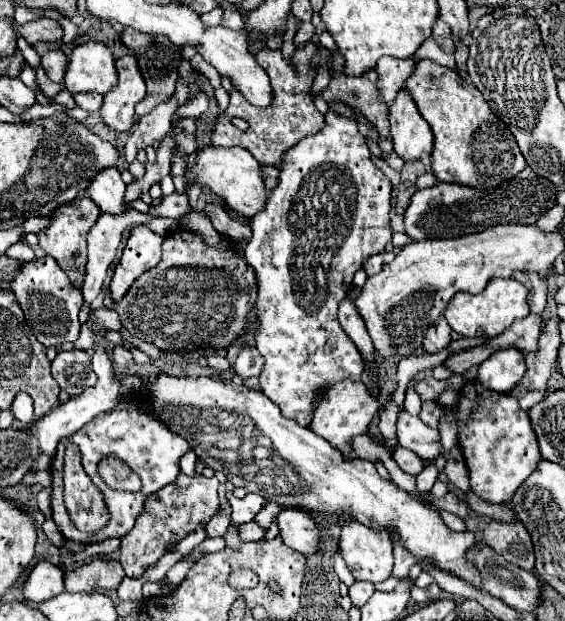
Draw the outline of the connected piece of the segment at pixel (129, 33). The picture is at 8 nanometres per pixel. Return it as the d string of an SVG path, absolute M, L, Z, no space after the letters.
M131 28L121 30L121 40L139 58L139 68L141 68L145 84L147 84L145 98L135 106L135 116L141 118L141 116L149 114L157 104L165 102L173 94L175 82L177 82L177 66L181 64L181 54L179 54L177 46L171 44L169 40L165 40L163 36L149 36L149 34L141 34L137 30L131 30Z

